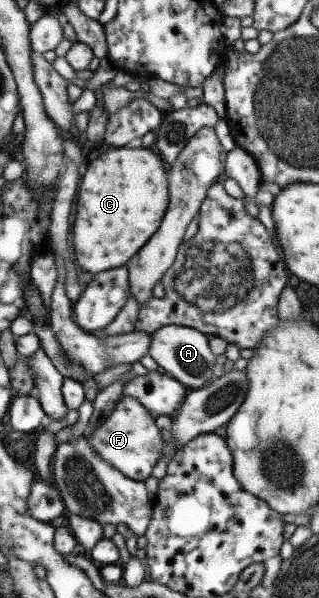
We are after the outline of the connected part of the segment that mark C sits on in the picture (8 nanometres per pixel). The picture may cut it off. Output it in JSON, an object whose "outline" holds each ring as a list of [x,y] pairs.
{"outline":[[[136,143],[108,151],[88,167],[74,223],[76,259],[83,271],[99,274],[126,265],[158,231],[171,200],[167,163],[162,154]]]}

